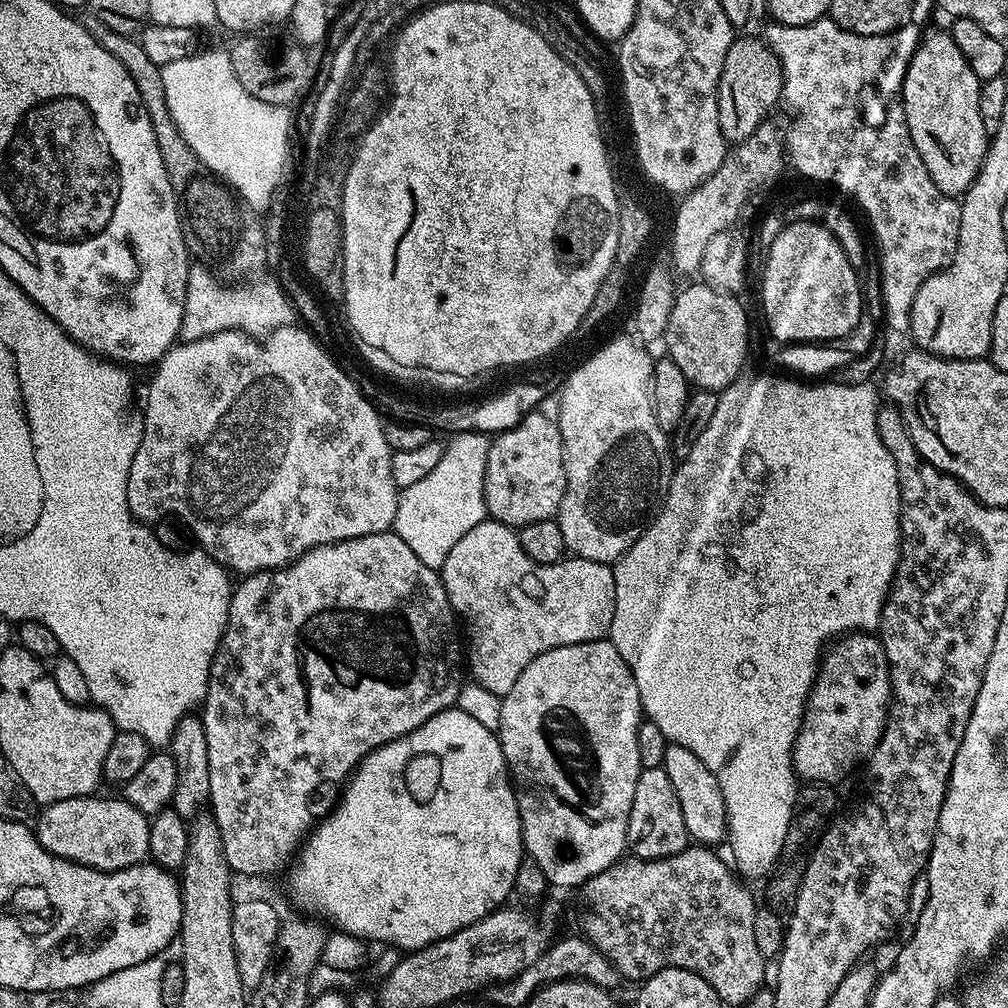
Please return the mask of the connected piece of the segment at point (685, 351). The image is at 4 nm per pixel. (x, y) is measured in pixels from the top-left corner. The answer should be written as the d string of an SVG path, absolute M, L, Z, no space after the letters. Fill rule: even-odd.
M703 282L692 284L689 288L681 287L676 293L676 301L670 310L670 318L666 322L666 330L662 337L662 344L665 344L665 346L668 347L668 352L666 352L667 359L672 360L674 362L674 366L678 366L678 370L682 370L682 374L686 374L689 385L691 385L693 389L701 392L714 392L719 394L723 392L725 388L729 388L745 371L744 359L748 356L748 316L744 313L743 306L740 305L736 299L737 297L735 295L727 292L720 292L717 288L712 288Z

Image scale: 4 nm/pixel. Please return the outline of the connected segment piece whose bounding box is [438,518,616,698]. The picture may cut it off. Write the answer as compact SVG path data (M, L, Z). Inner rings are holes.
M486 518L474 530L467 534L462 534L458 542L454 545L454 550L446 554L446 562L438 570L440 580L444 583L444 589L448 595L448 601L453 612L461 621L468 620L468 644L466 640L466 664L472 667L472 676L495 698L503 698L514 687L514 682L518 682L518 674L538 658L546 650L554 650L558 646L570 646L571 644L581 644L587 640L603 640L612 631L612 619L614 618L614 574L612 568L602 562L590 562L579 558L565 558L558 561L557 564L536 564L522 550L522 542L518 535L517 529L511 524L503 524L500 520Z

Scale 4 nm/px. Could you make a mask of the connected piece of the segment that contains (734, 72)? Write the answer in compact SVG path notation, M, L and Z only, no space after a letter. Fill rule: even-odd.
M757 37L733 39L718 82L718 122L725 141L739 142L754 135L765 123L764 115L781 103L783 91L784 71L774 50Z

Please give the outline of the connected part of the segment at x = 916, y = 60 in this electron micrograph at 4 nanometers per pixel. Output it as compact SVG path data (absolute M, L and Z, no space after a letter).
M947 27L932 28L921 35L920 46L906 70L900 99L904 101L904 117L914 150L918 150L922 166L926 166L926 174L934 178L934 186L942 194L953 198L963 197L988 153L990 133L982 126L981 83L970 70L970 62L962 58L962 50L958 50L958 42L954 42Z

